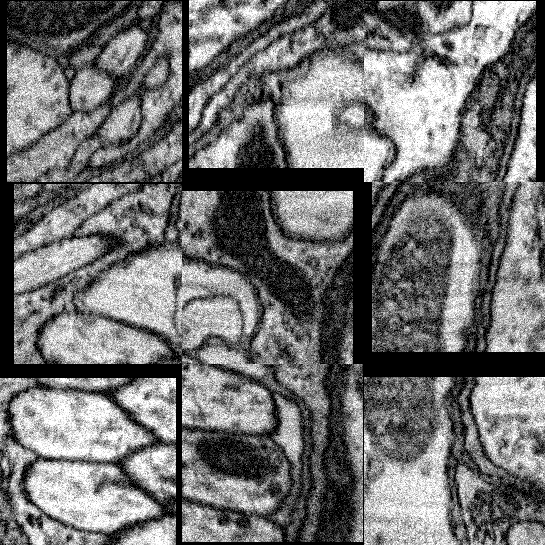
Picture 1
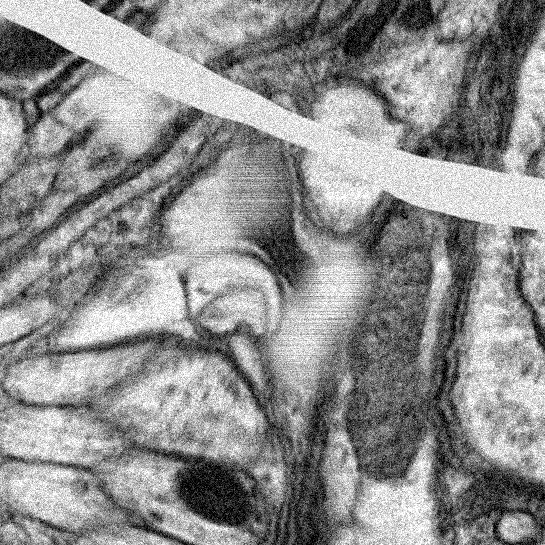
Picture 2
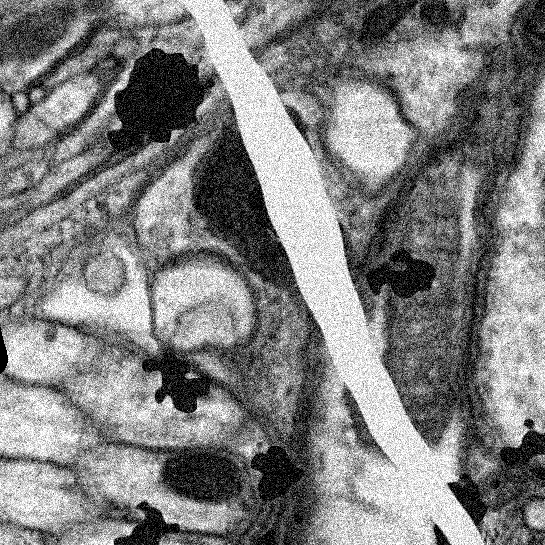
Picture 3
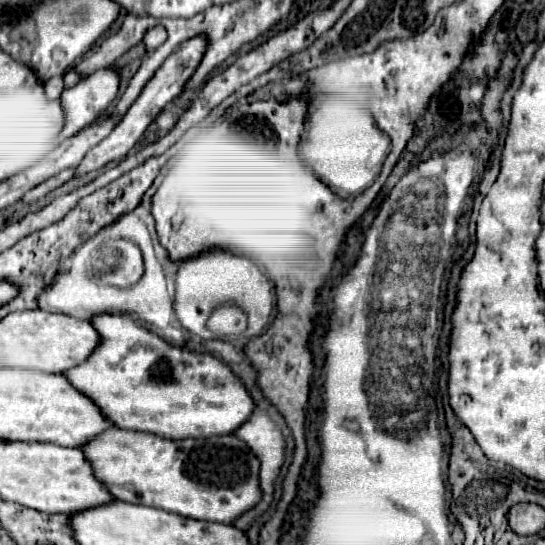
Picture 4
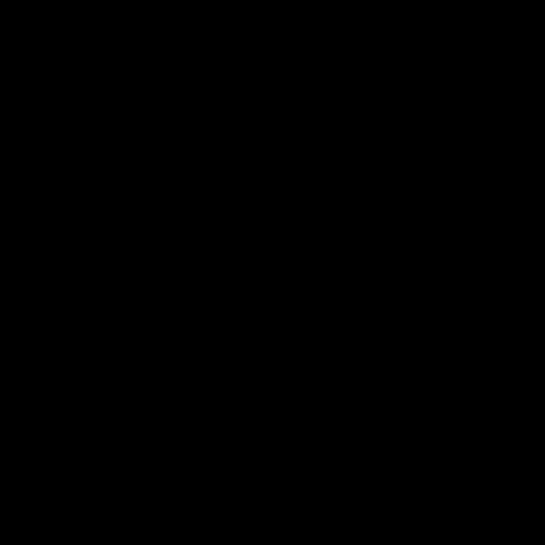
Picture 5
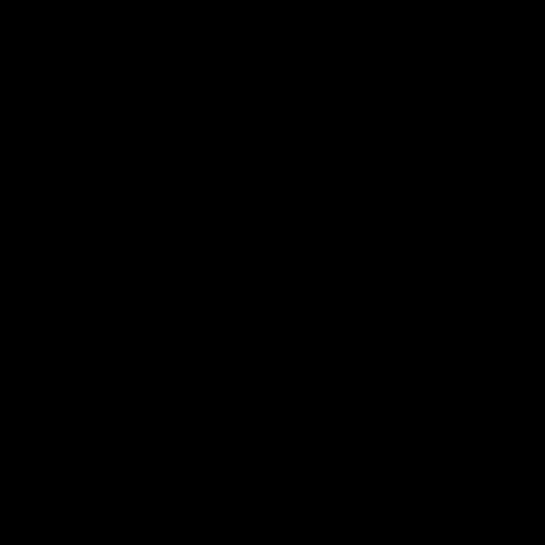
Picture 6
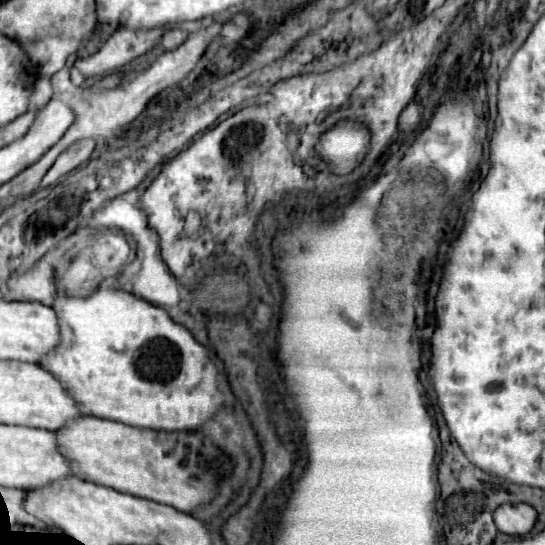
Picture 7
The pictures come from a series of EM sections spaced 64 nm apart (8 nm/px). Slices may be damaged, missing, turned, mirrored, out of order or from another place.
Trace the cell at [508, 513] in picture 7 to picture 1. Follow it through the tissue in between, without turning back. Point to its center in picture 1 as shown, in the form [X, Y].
[529, 539]

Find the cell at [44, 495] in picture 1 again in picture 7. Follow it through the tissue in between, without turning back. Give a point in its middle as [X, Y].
[25, 457]

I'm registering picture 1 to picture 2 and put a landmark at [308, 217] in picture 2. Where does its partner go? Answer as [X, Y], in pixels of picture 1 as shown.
[284, 224]

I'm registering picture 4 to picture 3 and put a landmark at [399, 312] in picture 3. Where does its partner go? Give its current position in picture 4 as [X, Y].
[379, 322]

